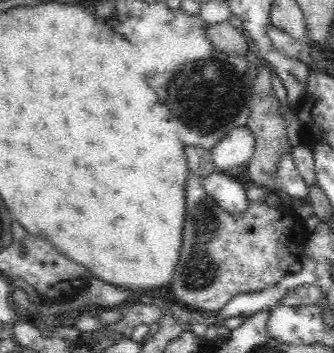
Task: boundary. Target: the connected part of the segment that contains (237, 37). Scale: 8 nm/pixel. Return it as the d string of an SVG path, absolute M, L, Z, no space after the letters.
M229 22L215 24L215 26L207 26L207 38L211 40L211 44L213 44L219 52L225 52L225 54L229 54L229 56L245 58L247 52L253 50L249 38L247 38L239 28L235 28L235 26L229 24Z

